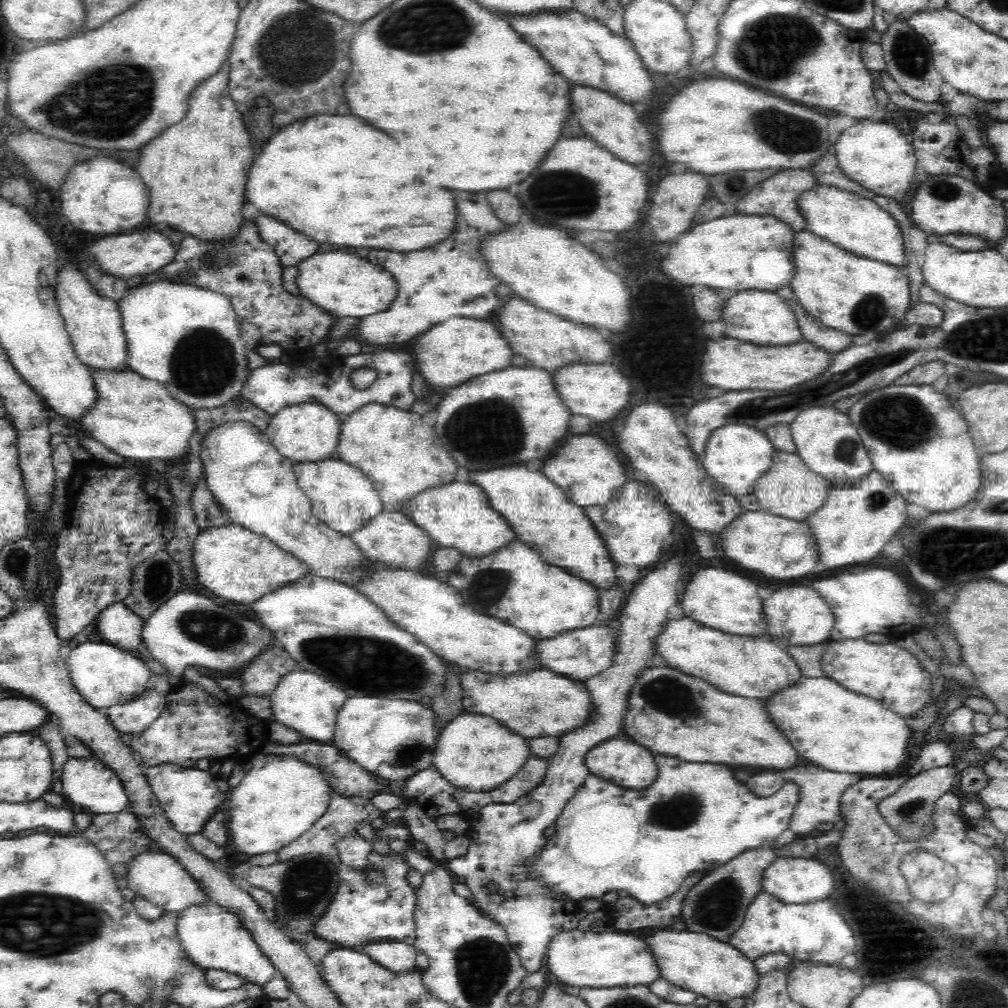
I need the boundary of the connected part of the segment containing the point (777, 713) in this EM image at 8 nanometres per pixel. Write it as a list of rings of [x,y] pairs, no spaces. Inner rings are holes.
[[[800,676],[792,684],[761,697],[764,712],[788,738],[801,762],[831,772],[884,775],[906,769],[910,733],[901,717],[882,703],[850,692],[831,678]]]

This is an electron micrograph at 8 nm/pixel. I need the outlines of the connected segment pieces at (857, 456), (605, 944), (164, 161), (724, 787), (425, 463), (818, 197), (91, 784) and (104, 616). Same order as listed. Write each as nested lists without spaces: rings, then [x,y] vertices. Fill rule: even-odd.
[[[832,406],[805,408],[788,424],[796,454],[804,466],[814,474],[824,477],[832,486],[855,484],[862,476],[872,472],[872,463],[858,431],[846,412]]]
[[[570,929],[568,932],[559,932],[552,936],[546,944],[544,952],[544,962],[552,978],[562,986],[574,986],[574,988],[614,988],[620,985],[646,984],[656,980],[656,965],[652,962],[652,955],[644,952],[644,946],[640,944],[640,939],[630,936],[630,934],[620,934],[620,932],[602,932],[594,934],[593,931]]]
[[[224,63],[216,74],[200,80],[188,92],[184,116],[177,121],[178,124],[172,124],[146,140],[140,146],[139,156],[133,163],[148,189],[147,217],[153,223],[167,222],[176,230],[206,240],[230,236],[240,224],[239,209],[244,204],[244,172],[248,172],[248,160],[254,156],[252,138],[244,124],[244,113],[229,91],[229,74],[228,63]]]
[[[660,756],[656,758],[656,766],[660,768],[658,778],[656,778],[652,784],[644,789],[632,790],[632,788],[620,788],[612,782],[606,782],[606,780],[600,779],[598,776],[589,775],[584,785],[574,794],[574,797],[565,803],[561,814],[556,818],[554,824],[554,834],[550,840],[546,840],[540,848],[536,848],[536,852],[532,852],[530,858],[525,857],[520,864],[516,864],[516,872],[512,872],[512,880],[510,883],[514,883],[514,888],[506,891],[505,898],[508,901],[520,900],[523,895],[521,887],[523,884],[537,884],[537,888],[541,888],[541,896],[545,900],[552,900],[556,902],[578,902],[578,900],[602,900],[606,894],[612,894],[612,892],[620,892],[620,890],[626,890],[632,898],[644,902],[644,904],[652,904],[656,900],[662,900],[662,898],[668,898],[672,892],[676,892],[682,884],[682,880],[688,878],[692,873],[698,871],[704,871],[706,875],[714,872],[717,868],[724,866],[727,862],[730,862],[736,856],[742,854],[748,848],[756,848],[760,846],[770,845],[776,842],[778,838],[785,830],[790,828],[790,822],[796,810],[796,805],[800,802],[800,787],[796,783],[786,781],[783,787],[771,795],[770,797],[758,797],[756,794],[750,792],[750,788],[742,782],[738,782],[734,778],[734,772],[726,766],[726,764],[694,764],[694,762],[682,762],[682,760],[676,760],[676,758],[668,758],[668,756]],[[660,822],[666,824],[666,828],[670,828],[670,842],[656,842],[652,840],[652,834],[660,834]]]
[[[362,404],[355,412],[341,417],[334,454],[366,475],[386,511],[398,511],[406,498],[424,488],[451,483],[456,476],[456,462],[440,444],[434,426],[424,424],[420,414],[392,405]]]
[[[815,183],[812,188],[806,188],[796,194],[796,210],[804,218],[805,229],[813,232],[816,236],[822,237],[856,256],[884,261],[902,268],[902,264],[904,264],[904,259],[902,259],[902,237],[900,237],[900,231],[896,227],[896,221],[874,201],[837,186]]]
[[[69,757],[64,764],[61,778],[65,800],[82,806],[84,813],[91,815],[120,813],[127,808],[128,797],[126,797],[120,780],[100,759]]]
[[[112,600],[100,608],[95,618],[102,638],[124,650],[133,651],[140,642],[143,618],[136,614],[124,600]]]

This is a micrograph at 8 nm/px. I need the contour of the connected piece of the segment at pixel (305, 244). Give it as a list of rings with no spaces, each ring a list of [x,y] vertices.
[[[259,215],[255,221],[260,243],[272,247],[272,251],[280,257],[284,267],[299,266],[306,258],[318,252],[318,244],[304,238],[302,234],[296,234],[294,230],[286,228],[276,220],[268,220],[267,216]]]

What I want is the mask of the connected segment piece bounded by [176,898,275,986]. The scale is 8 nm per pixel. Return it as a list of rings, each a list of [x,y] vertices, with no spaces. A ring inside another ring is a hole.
[[[206,898],[176,912],[176,936],[185,956],[199,968],[240,973],[250,983],[263,985],[275,973],[272,963],[260,953],[240,919],[227,908]]]

